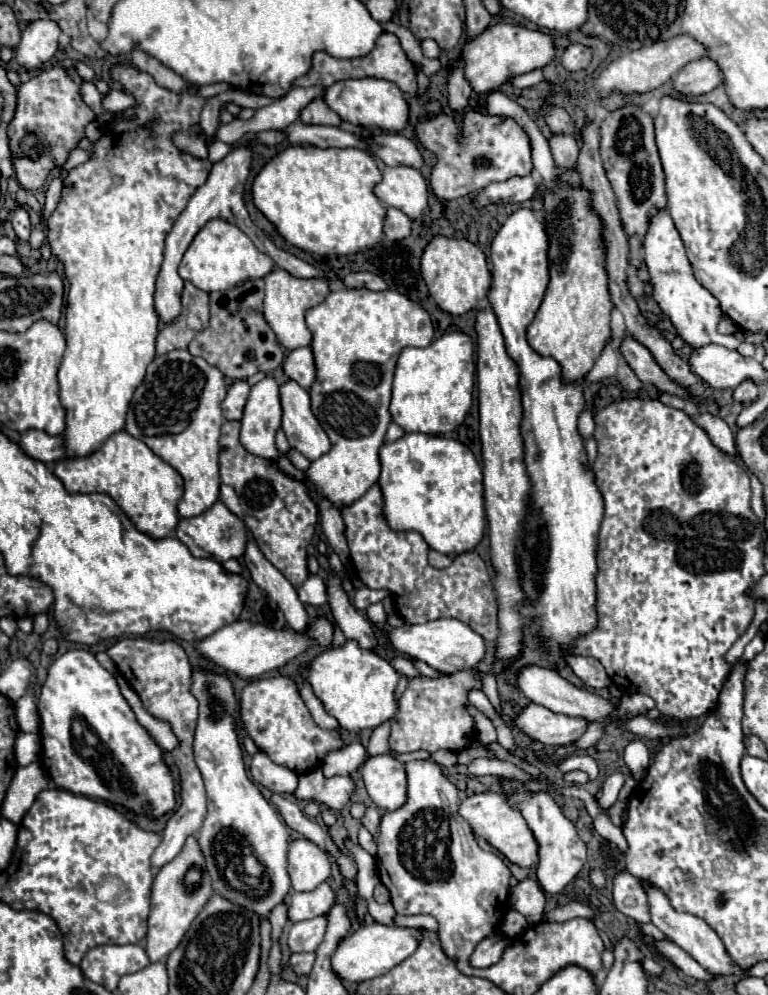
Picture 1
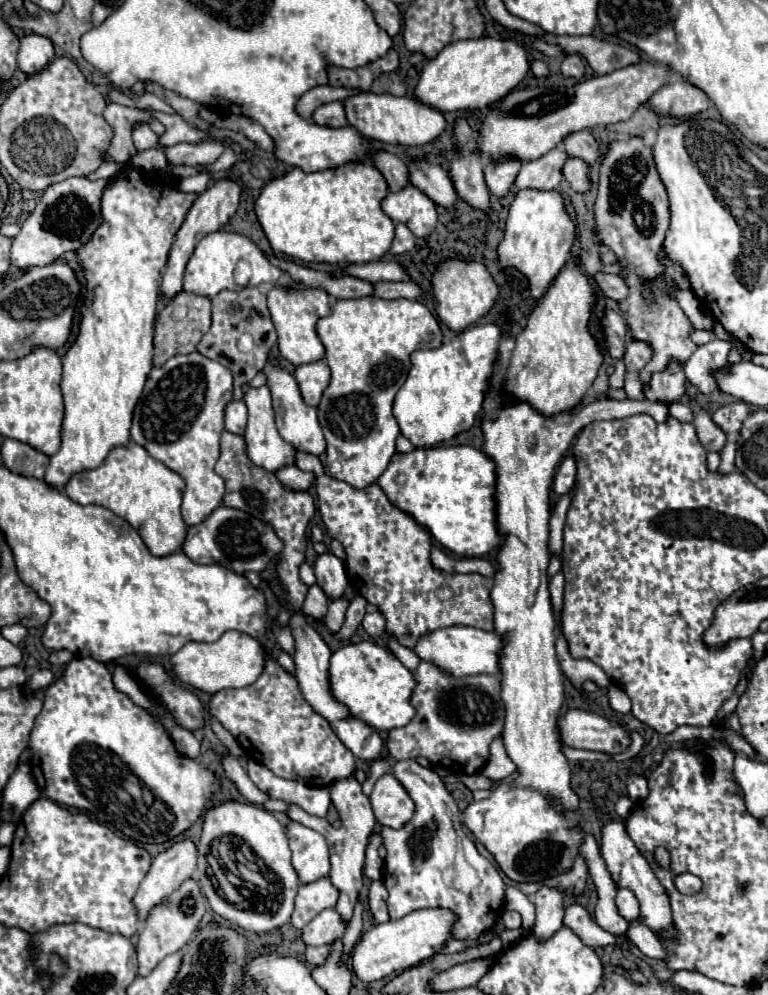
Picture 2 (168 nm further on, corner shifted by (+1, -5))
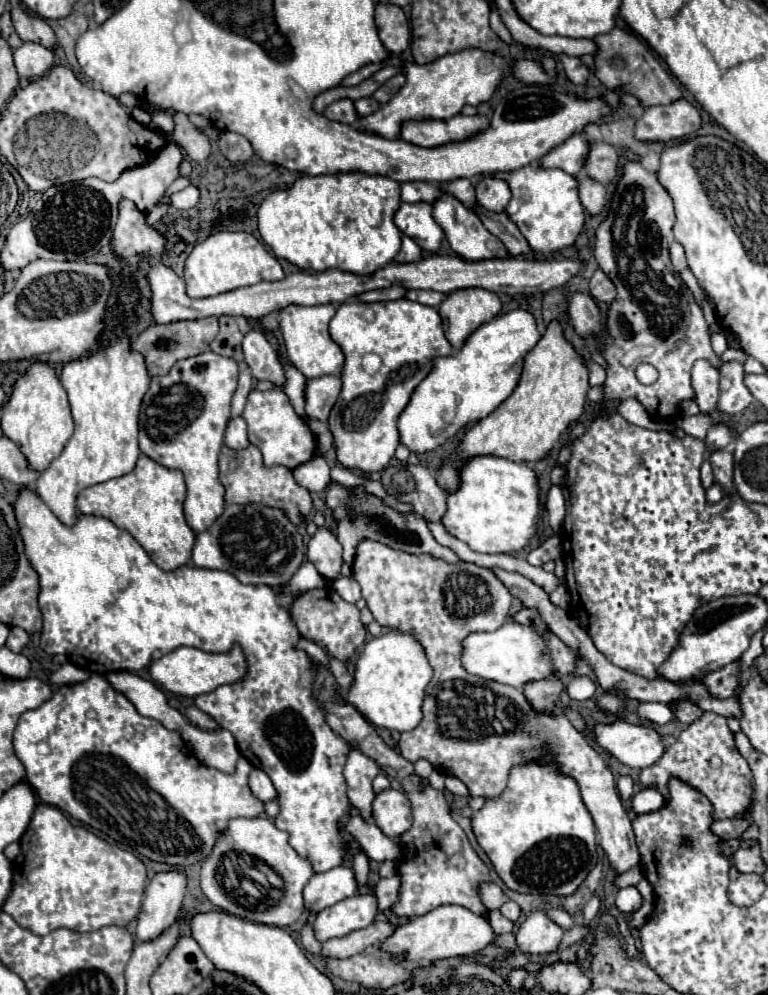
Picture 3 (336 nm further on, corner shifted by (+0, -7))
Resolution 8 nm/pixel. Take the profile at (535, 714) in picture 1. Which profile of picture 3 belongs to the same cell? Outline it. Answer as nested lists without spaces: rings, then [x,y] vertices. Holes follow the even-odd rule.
[[[616,720],[612,724],[594,724],[592,736],[596,744],[610,756],[630,768],[652,766],[664,754],[662,736],[640,724]]]

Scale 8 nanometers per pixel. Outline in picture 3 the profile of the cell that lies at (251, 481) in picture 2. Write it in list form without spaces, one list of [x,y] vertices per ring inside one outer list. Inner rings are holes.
[[[222,446],[220,450],[220,482],[226,488],[226,502],[228,504],[262,504],[286,510],[286,516],[294,522],[294,526],[302,526],[312,510],[310,492],[294,482],[294,476],[284,466],[262,466],[262,454],[256,446],[248,446],[244,450],[232,450]]]

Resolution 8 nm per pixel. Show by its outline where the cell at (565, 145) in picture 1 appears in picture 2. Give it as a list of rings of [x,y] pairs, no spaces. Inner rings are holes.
[[[569,158],[569,164],[565,164],[565,168],[563,168],[563,176],[569,182],[569,186],[579,194],[583,194],[583,192],[587,192],[591,188],[589,166],[583,160]]]

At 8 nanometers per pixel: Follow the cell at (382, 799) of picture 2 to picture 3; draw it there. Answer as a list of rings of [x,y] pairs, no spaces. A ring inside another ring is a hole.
[[[386,788],[376,794],[372,804],[376,826],[390,838],[398,838],[412,826],[412,806],[404,792]]]

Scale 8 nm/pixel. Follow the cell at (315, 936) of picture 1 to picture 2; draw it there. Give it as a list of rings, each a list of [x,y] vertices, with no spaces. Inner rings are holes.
[[[327,908],[321,914],[317,914],[303,928],[303,940],[307,946],[331,944],[331,942],[343,938],[347,926],[349,926],[349,922],[345,922],[335,908]]]

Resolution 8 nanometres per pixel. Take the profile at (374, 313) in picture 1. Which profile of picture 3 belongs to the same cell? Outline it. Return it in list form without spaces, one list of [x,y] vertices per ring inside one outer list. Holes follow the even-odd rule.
[[[404,298],[374,304],[340,304],[330,320],[330,336],[344,352],[344,368],[340,376],[342,390],[328,418],[336,458],[350,470],[360,470],[364,474],[382,472],[400,444],[396,422],[408,404],[412,390],[430,372],[430,360],[434,356],[450,356],[454,348],[444,336],[440,314],[430,306]],[[368,352],[382,358],[382,366],[376,374],[366,374],[362,370],[362,358]]]

